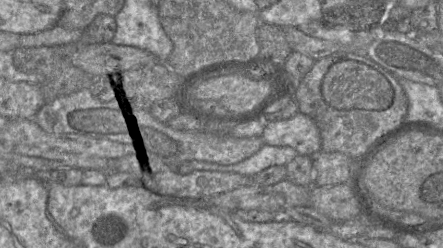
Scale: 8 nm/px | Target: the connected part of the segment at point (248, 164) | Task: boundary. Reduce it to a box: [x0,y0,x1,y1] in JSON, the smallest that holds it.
[192,146,298,177]

